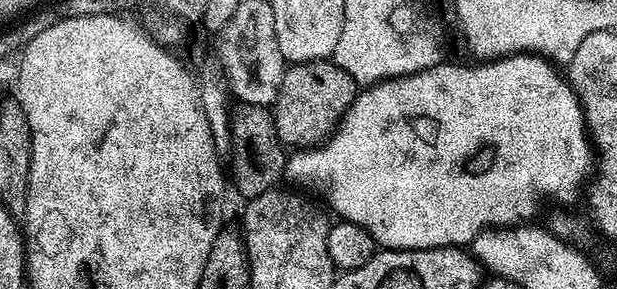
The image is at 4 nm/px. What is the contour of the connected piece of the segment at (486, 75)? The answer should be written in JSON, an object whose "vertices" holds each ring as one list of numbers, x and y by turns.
{"vertices":[[516,55,513,57,501,57,498,59,488,60,486,63,475,63,479,65,446,65,446,63,440,63,429,67,425,71,417,71,416,73,405,73,400,77,388,77,384,81,377,81,374,85,368,85,362,91,356,92,355,101,348,107,346,113,339,120,339,124,335,126,333,132,322,143,316,143,310,147,303,147,298,150,296,155,288,156,287,168,285,170,286,180,289,182,296,181,300,190,306,191,308,194,314,195,316,198,324,197,327,200,326,208,330,210,336,218,344,221,352,221,361,226,365,231,369,231,369,235,374,239,376,246,383,249,443,249,447,245,453,245,456,247,467,247,471,244,471,239,479,234,482,229,488,227,506,227,514,225,516,223,527,223,532,220,531,217,535,213,535,207,538,205,539,200,542,197,556,197,559,201,567,201,575,192,579,189,579,184,583,181,583,175,588,174,589,168,593,163,593,149,589,144,589,135,585,130,585,122,582,117,582,106,574,97,570,86,562,76,559,77,556,66,552,62,534,55]]}

